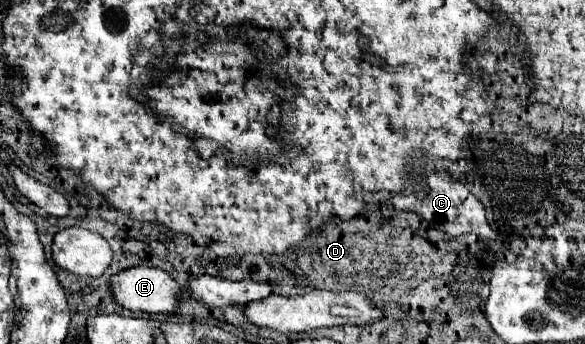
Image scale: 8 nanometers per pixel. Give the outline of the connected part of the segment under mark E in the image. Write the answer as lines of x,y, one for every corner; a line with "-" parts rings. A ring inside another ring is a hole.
137,265
127,271
121,271
111,279
111,291
123,307
131,311
145,311
145,313
175,313
179,311
179,283
163,269
151,265

